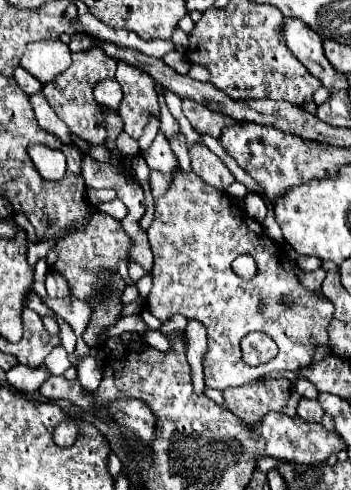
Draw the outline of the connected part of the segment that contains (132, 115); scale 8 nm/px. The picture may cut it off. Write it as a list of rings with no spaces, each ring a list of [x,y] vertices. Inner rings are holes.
[[[122,61],[118,63],[116,79],[124,91],[124,97],[118,107],[118,113],[124,121],[124,131],[132,139],[138,141],[150,117],[160,117],[160,107],[155,90],[156,82],[148,73],[132,65],[126,65]]]

